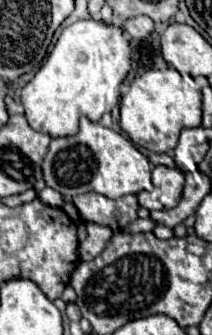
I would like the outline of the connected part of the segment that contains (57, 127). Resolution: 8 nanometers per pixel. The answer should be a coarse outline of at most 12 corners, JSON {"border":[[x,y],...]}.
{"border":[[67,26],[23,88],[33,130],[71,136],[119,104],[121,26]]}

